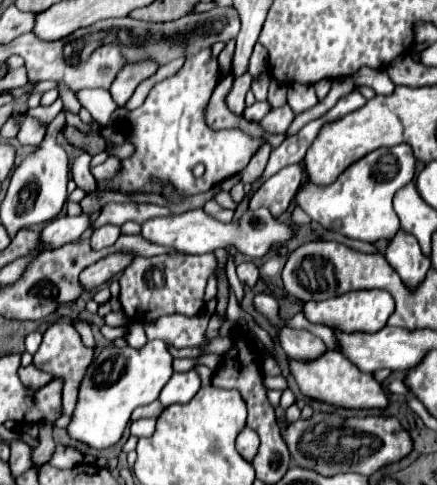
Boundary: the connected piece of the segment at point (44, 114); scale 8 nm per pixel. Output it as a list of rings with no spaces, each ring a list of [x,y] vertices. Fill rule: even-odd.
[[[57,99],[57,101],[55,101],[53,105],[49,105],[49,107],[39,107],[39,109],[37,109],[37,117],[39,117],[41,121],[51,123],[51,121],[55,119],[55,115],[57,115],[61,109],[63,109],[63,101]]]

